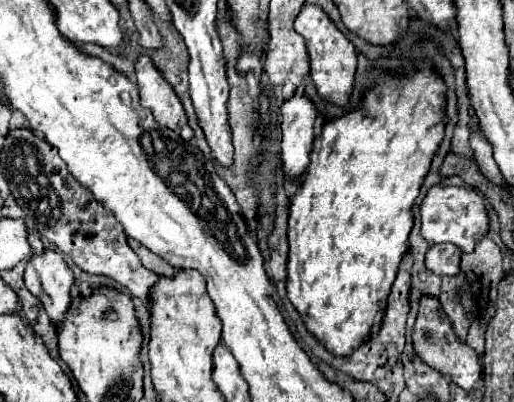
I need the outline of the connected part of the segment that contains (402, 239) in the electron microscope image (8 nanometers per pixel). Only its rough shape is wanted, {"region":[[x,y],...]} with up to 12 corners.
{"region":[[430,61],[328,121],[280,107],[288,299],[370,335],[448,123]]}

